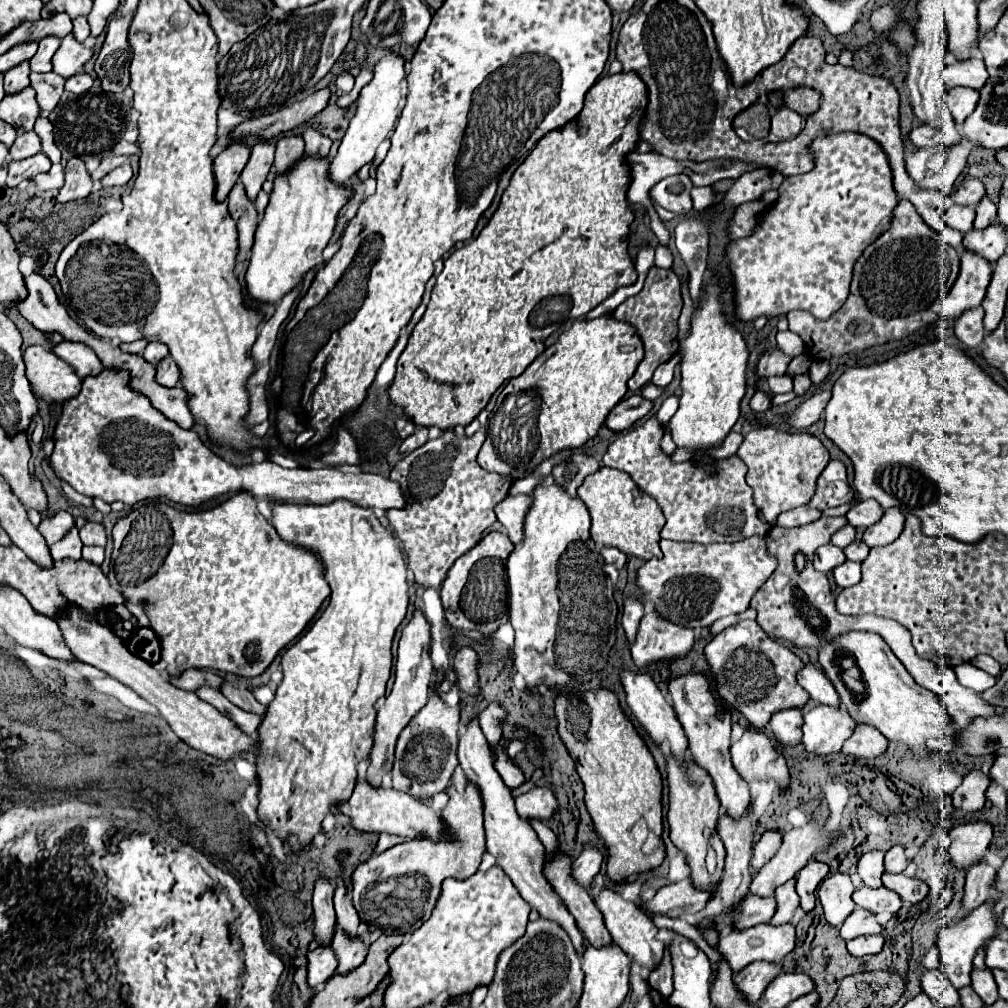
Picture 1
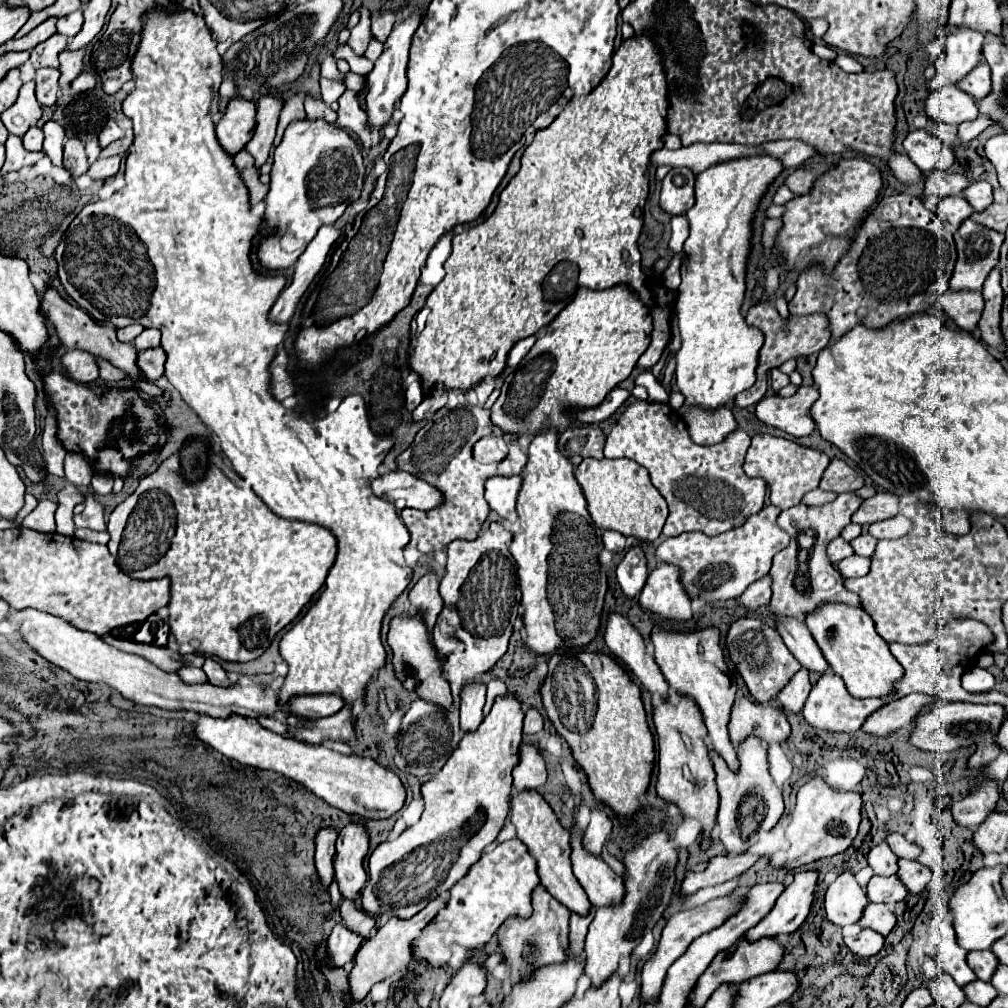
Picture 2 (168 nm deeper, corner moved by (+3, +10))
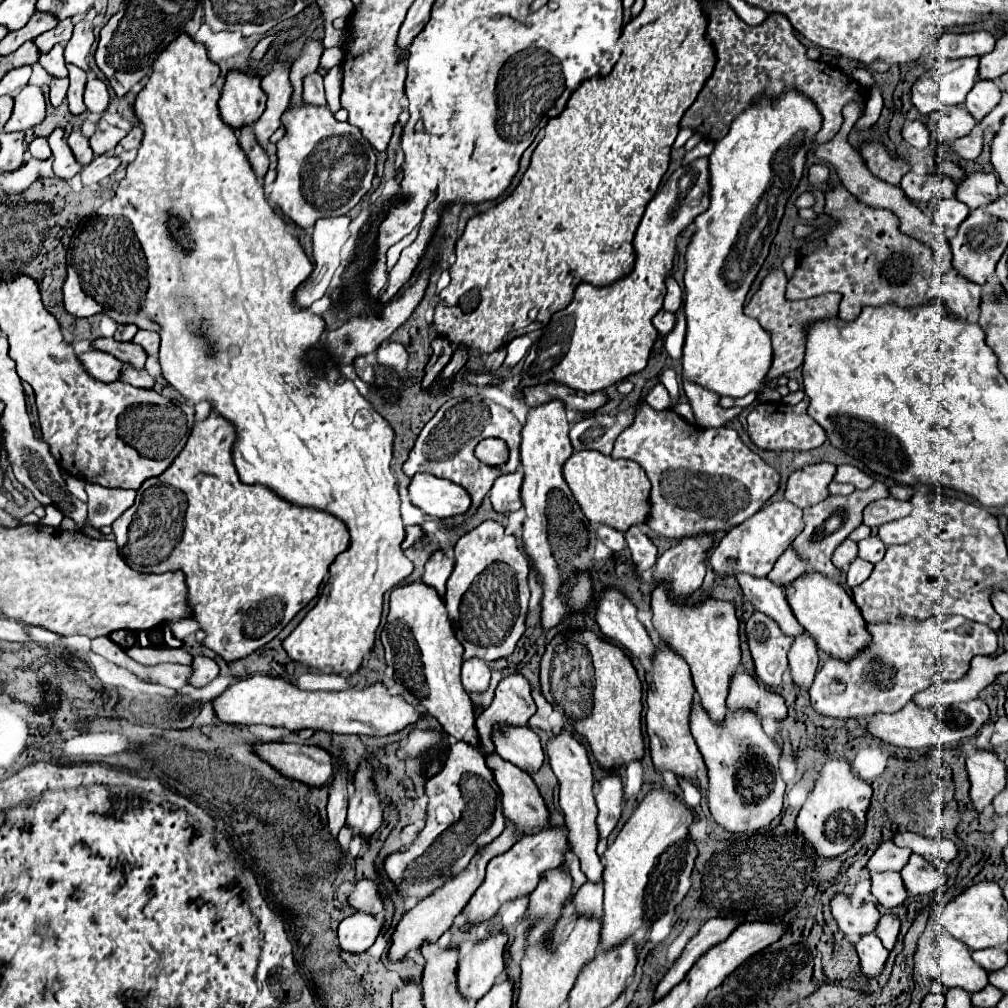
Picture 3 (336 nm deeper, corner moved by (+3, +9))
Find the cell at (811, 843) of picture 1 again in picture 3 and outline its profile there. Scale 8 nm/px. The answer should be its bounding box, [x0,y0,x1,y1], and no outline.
[796,759,870,857]

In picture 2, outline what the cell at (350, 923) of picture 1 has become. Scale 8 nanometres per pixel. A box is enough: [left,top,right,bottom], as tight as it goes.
[334,822,370,900]

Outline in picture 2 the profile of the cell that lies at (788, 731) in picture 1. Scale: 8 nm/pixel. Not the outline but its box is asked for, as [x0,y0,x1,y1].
[778,668,812,712]

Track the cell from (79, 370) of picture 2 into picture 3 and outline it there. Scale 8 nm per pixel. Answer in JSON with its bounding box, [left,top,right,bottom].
[78,349,124,383]

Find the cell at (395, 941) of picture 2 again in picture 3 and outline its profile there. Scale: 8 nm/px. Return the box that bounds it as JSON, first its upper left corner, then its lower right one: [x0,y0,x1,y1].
[388,823,518,961]

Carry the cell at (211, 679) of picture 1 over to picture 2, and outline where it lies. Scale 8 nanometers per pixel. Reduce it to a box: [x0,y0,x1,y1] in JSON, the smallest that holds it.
[102,634,204,672]

